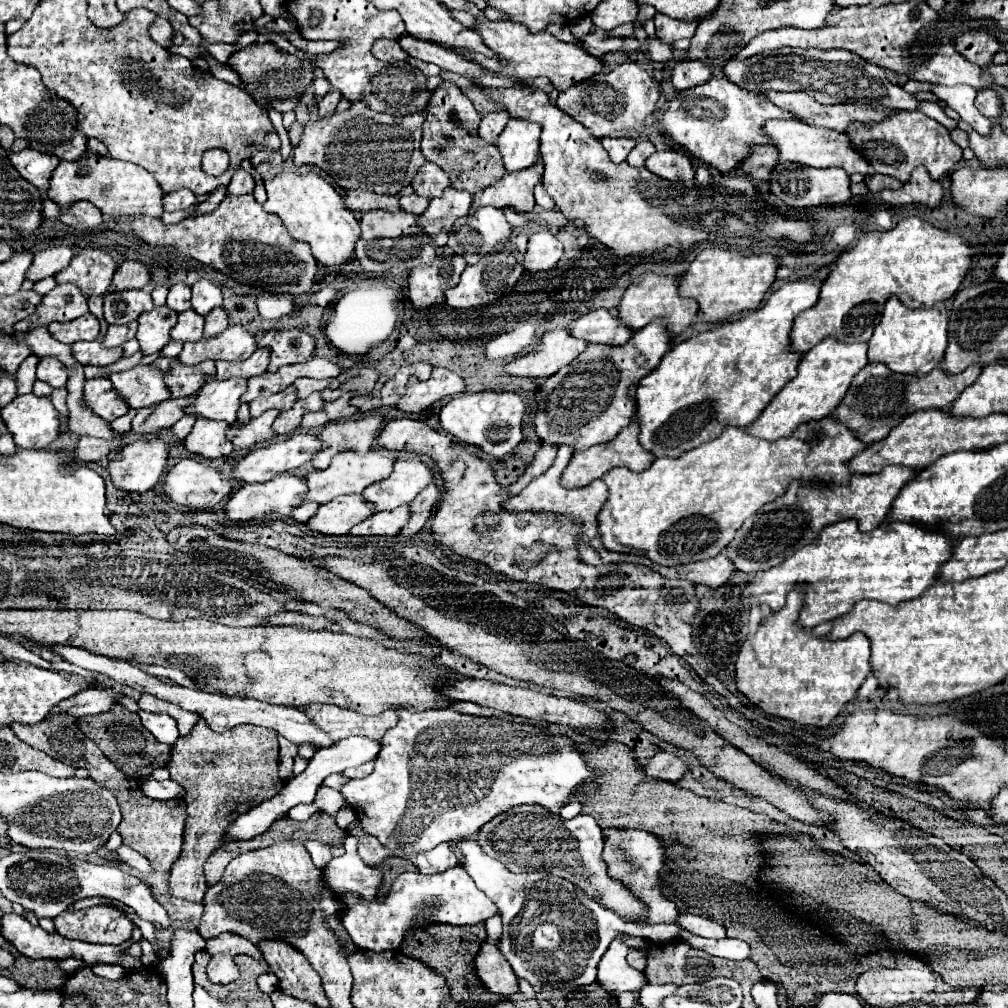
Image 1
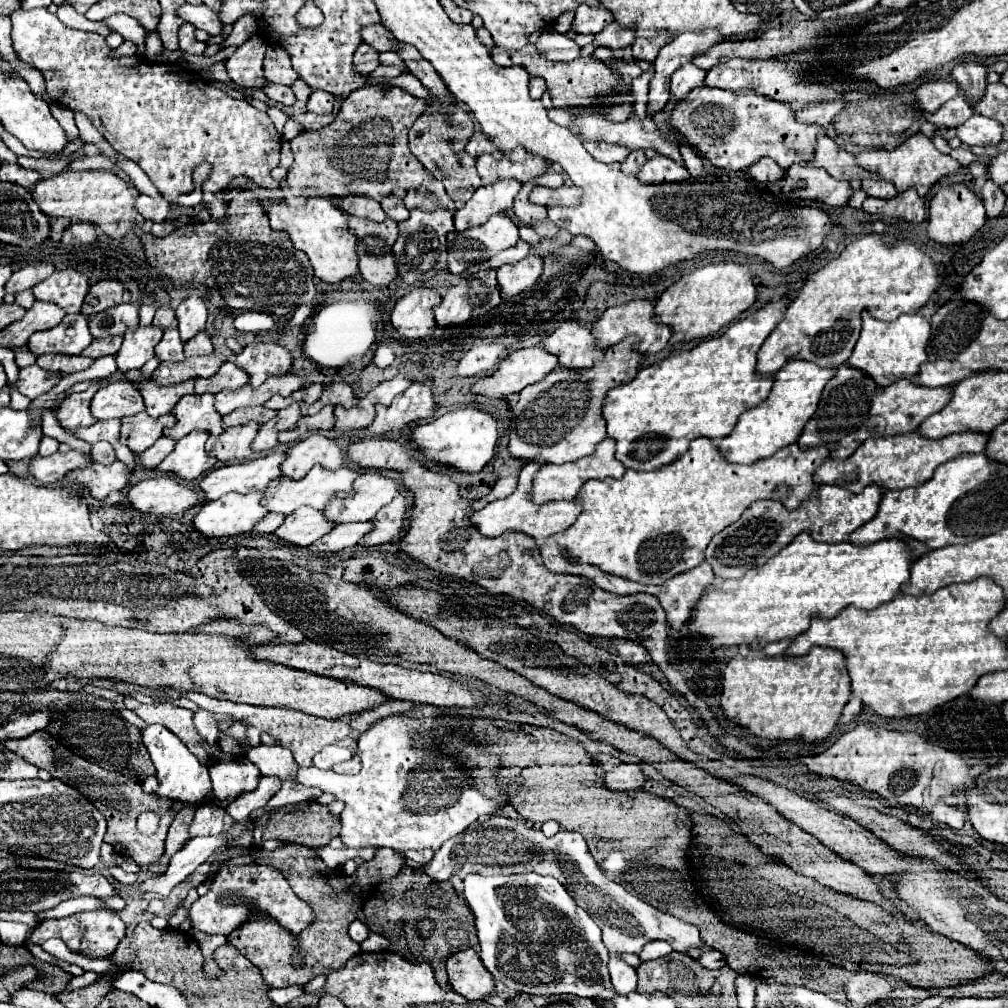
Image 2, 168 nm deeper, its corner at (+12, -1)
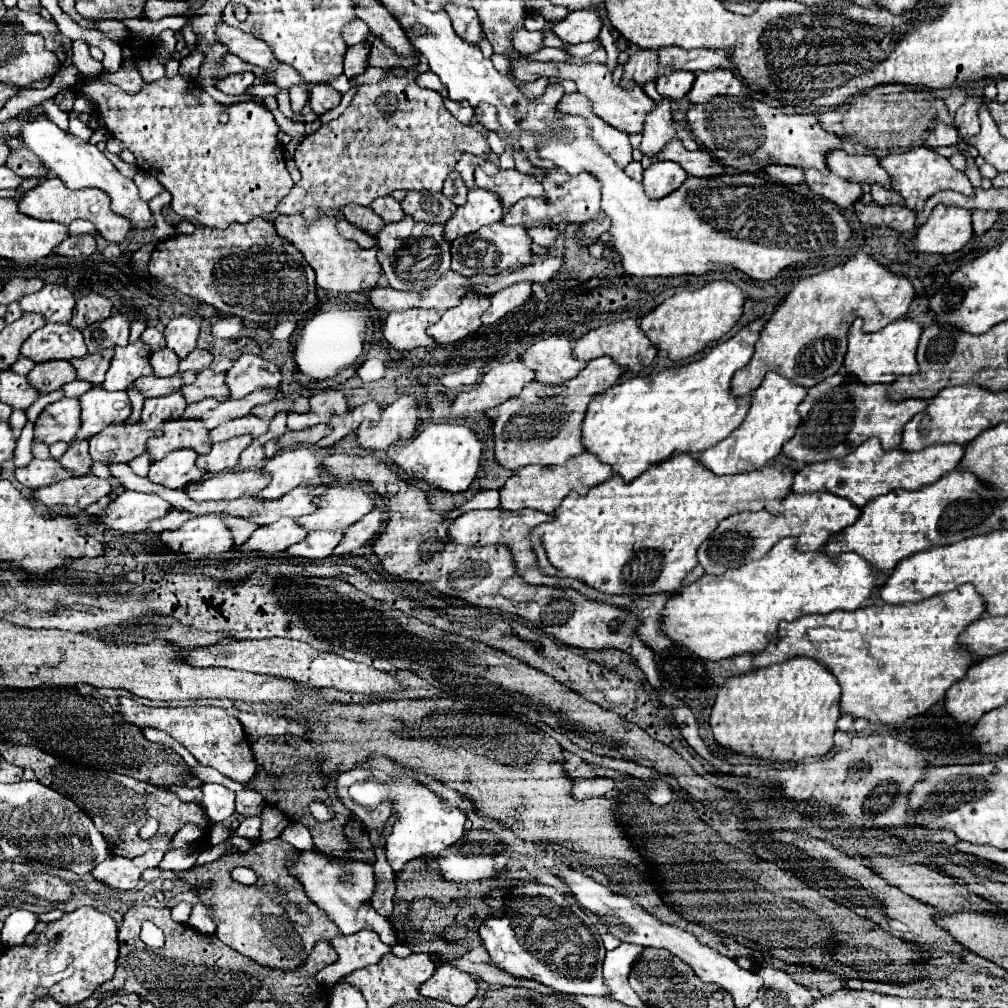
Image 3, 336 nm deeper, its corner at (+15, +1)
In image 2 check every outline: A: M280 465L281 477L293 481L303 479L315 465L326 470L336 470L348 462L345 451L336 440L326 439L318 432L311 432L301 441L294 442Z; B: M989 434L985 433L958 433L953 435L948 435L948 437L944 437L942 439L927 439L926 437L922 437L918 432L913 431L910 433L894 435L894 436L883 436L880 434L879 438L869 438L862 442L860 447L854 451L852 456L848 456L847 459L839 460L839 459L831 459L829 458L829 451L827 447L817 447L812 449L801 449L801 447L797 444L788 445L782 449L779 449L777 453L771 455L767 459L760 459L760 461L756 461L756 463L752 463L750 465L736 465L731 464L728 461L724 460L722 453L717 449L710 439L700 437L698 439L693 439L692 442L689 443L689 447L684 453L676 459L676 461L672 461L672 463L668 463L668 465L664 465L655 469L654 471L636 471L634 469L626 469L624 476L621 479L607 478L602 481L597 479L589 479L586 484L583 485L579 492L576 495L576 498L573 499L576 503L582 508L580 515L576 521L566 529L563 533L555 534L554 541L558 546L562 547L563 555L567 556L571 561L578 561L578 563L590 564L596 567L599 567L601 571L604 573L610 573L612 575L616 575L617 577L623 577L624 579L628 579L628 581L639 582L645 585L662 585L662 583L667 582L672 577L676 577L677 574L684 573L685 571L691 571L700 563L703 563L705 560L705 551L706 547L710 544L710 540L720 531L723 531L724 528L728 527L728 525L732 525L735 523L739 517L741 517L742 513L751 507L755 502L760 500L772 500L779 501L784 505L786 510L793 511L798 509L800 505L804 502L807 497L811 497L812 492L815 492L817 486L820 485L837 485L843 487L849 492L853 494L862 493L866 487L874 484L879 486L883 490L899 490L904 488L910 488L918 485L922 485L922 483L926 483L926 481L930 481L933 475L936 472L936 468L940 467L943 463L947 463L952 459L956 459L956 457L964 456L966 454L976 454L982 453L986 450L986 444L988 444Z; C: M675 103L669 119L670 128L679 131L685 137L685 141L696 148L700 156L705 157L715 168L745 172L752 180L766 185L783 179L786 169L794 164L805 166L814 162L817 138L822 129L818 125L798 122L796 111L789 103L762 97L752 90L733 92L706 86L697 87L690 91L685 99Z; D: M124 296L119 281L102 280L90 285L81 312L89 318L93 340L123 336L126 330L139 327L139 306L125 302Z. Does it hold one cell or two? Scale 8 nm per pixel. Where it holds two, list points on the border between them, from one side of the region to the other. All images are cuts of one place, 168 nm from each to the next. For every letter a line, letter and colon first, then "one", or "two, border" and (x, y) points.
A: one
B: two, border (828, 458), (822, 462), (812, 475), (812, 480), (817, 485)
C: two, border (785, 169), (771, 158), (764, 156), (744, 171)
D: two, border (123, 302), (115, 304), (110, 308), (105, 308), (89, 318)

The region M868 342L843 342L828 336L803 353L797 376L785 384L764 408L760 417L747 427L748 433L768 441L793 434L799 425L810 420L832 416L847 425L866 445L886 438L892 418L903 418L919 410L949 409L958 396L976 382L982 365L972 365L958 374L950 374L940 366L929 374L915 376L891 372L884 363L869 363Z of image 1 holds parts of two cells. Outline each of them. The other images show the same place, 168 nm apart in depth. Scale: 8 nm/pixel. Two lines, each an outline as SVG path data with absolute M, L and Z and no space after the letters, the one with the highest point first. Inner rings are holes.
M828 336L814 348L803 353L797 376L785 384L776 397L764 408L760 417L747 427L748 433L768 441L793 434L799 425L830 416L840 404L856 374L867 366L868 342L843 342Z
M868 363L853 378L844 399L831 416L847 425L866 445L870 445L888 436L892 418L903 418L919 410L949 409L962 391L976 382L982 369L982 365L975 364L958 374L950 374L939 366L929 374L918 377L891 372L884 363Z

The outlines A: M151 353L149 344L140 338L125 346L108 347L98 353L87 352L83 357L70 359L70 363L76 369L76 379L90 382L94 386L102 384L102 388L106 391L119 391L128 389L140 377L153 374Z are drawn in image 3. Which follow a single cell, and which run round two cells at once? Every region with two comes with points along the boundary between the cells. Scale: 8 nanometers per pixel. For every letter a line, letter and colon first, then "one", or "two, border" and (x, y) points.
A: two, border (115, 348), (109, 366), (102, 384)

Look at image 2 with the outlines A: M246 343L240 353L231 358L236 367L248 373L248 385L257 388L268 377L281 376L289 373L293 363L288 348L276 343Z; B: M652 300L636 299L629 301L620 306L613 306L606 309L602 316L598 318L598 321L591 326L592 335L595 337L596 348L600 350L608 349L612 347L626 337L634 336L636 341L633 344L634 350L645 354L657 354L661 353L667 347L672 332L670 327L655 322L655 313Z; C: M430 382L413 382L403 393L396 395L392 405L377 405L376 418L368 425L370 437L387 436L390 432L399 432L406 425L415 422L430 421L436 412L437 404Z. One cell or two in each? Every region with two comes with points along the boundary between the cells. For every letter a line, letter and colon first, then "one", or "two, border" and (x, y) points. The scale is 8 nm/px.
A: one
B: one
C: one

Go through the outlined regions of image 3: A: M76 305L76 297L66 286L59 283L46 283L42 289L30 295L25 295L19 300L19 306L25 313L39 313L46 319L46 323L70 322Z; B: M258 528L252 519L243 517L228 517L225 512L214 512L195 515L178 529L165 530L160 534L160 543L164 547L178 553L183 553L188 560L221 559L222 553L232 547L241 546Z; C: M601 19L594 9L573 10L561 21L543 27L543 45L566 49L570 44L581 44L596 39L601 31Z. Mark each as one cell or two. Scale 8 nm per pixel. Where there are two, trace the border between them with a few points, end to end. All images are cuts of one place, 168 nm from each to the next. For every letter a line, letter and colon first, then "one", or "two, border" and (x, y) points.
A: one
B: two, border (228, 517), (226, 523), (235, 546)
C: two, border (552, 24), (552, 30), (561, 39), (570, 43)

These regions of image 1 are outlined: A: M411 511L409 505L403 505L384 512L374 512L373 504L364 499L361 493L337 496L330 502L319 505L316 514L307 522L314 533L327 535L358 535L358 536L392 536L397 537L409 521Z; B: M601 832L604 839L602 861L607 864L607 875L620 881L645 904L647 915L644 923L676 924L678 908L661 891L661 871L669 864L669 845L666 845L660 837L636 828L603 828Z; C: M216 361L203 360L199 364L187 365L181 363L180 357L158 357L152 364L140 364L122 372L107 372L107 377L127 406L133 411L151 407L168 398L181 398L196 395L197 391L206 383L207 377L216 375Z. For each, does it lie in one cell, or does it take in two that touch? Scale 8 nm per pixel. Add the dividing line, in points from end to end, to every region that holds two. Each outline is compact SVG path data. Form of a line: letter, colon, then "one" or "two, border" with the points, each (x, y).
A: two, border (374, 513), (354, 525), (349, 530), (349, 533)
B: one
C: two, border (153, 364), (164, 373), (164, 382), (170, 396)

